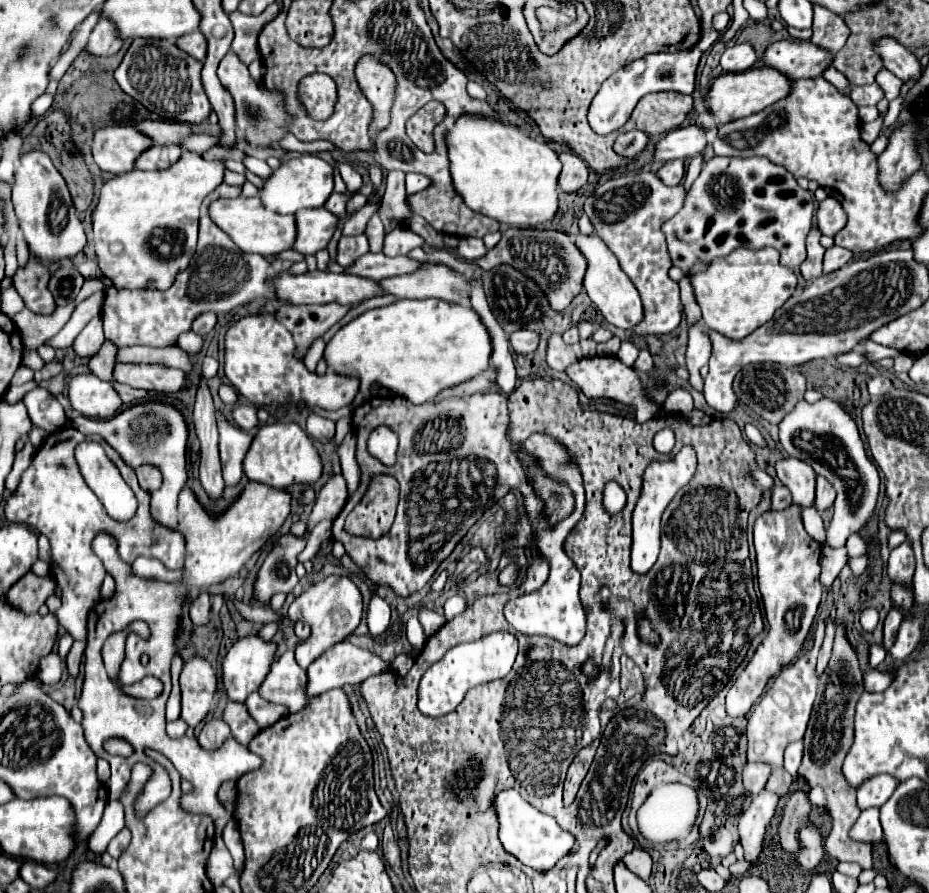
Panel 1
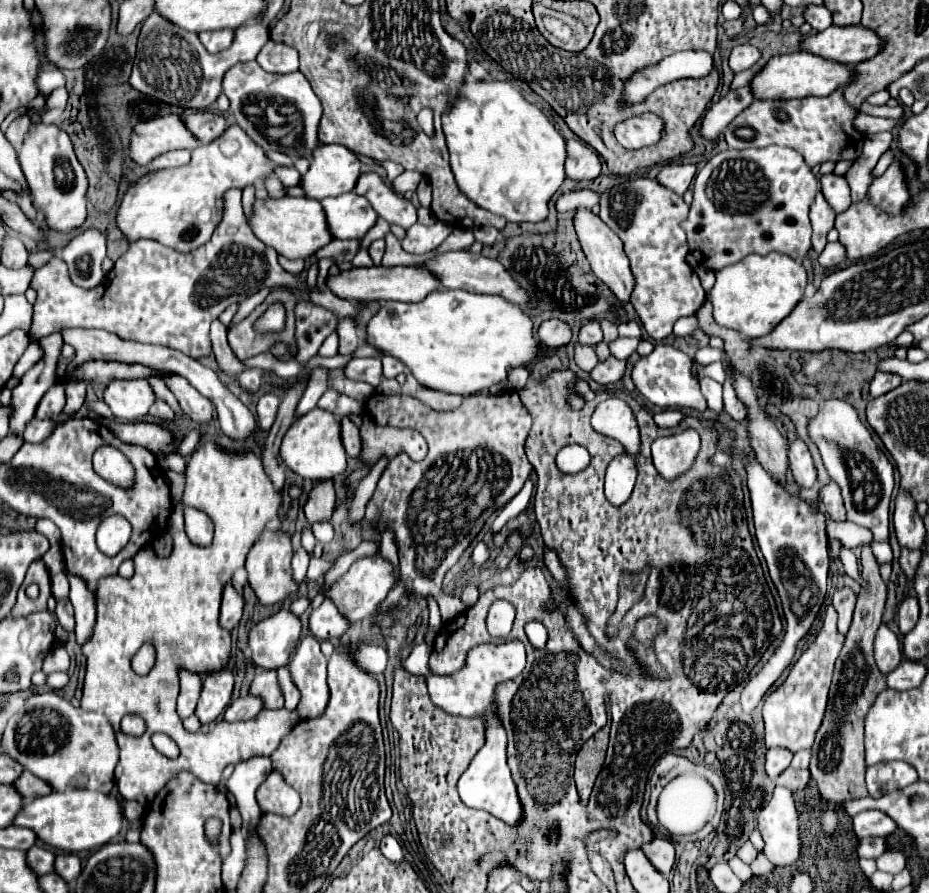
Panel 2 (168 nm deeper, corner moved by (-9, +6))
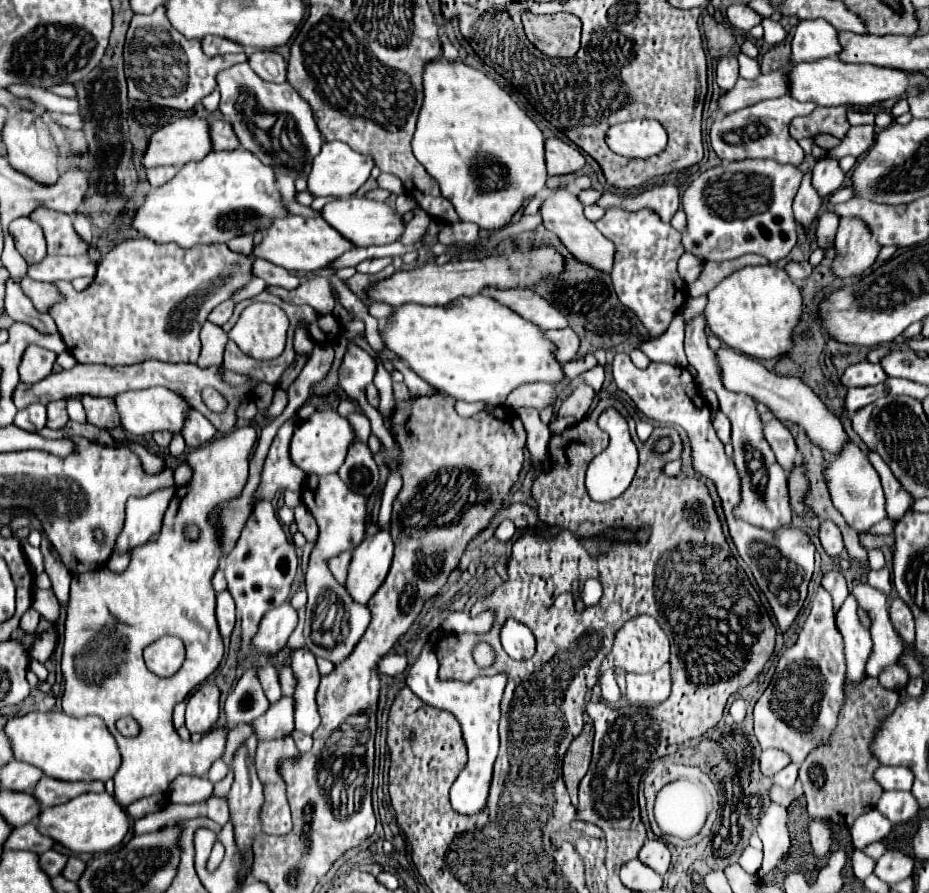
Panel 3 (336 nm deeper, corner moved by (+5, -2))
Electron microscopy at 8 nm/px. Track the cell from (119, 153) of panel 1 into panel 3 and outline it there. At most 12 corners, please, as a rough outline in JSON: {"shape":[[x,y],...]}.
{"shape":[[183,117],[159,129],[145,167],[201,161],[209,121]]}

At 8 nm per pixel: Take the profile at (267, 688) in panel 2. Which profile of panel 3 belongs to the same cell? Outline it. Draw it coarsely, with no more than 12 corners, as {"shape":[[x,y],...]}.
{"shape":[[273,665],[261,669],[265,695],[275,703],[281,697],[279,673]]}

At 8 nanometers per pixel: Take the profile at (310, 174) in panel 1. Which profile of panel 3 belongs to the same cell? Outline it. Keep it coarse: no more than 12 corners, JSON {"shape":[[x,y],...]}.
{"shape":[[325,143],[307,179],[315,197],[351,197],[373,157]]}

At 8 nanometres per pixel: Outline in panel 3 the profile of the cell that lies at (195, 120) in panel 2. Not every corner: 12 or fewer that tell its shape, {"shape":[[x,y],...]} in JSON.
{"shape":[[213,121],[213,149],[237,149],[229,121]]}

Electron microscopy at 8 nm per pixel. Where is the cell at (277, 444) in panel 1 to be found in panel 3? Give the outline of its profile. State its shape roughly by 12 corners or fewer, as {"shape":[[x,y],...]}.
{"shape":[[333,409],[299,423],[291,459],[307,475],[337,473],[357,435]]}

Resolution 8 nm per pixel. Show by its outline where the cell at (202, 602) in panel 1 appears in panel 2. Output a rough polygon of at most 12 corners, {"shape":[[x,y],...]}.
{"shape":[[231,583],[223,589],[219,625],[233,629],[243,613],[243,597]]}

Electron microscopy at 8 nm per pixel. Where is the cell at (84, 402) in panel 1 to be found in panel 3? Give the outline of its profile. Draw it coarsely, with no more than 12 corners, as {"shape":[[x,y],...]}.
{"shape":[[165,387],[117,395],[133,435],[181,431],[193,409]]}

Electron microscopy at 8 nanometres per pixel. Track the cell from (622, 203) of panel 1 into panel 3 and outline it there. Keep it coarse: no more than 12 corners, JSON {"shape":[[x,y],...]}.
{"shape":[[615,207],[617,297],[659,339],[687,297],[681,233]]}

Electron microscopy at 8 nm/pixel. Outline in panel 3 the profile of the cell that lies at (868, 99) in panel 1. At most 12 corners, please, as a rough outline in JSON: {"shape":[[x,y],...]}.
{"shape":[[849,111],[849,125],[873,125],[873,113]]}

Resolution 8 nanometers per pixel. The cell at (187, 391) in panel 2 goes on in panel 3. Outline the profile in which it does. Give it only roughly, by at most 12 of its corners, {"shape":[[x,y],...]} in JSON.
{"shape":[[189,411],[181,431],[189,449],[211,441],[217,429]]}

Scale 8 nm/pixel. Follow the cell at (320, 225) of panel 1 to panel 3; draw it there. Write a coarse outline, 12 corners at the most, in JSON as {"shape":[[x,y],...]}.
{"shape":[[363,197],[327,203],[323,219],[357,247],[399,241],[405,221]]}

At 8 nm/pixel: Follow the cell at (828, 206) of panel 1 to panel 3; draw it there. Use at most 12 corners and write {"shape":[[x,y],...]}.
{"shape":[[835,157],[815,161],[813,185],[821,197],[841,187],[845,173]]}

